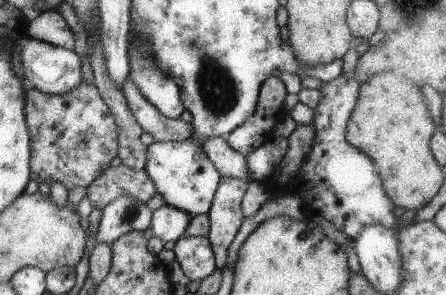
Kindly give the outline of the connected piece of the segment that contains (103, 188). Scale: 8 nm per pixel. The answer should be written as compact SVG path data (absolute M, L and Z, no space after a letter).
M122 163L104 169L85 188L85 197L88 198L92 210L102 210L106 204L118 196L132 196L144 202L150 212L158 210L165 204L162 196L158 194L150 177L142 170L134 170Z

